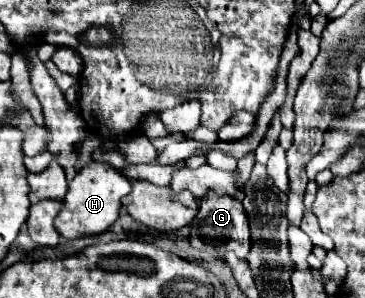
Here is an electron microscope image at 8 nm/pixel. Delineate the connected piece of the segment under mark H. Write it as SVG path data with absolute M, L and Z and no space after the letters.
M91 161L83 169L77 171L75 179L69 183L69 191L63 199L63 207L55 219L55 229L67 237L85 237L85 235L99 235L107 231L119 217L121 199L131 191L131 181L113 165L109 163L95 163Z

